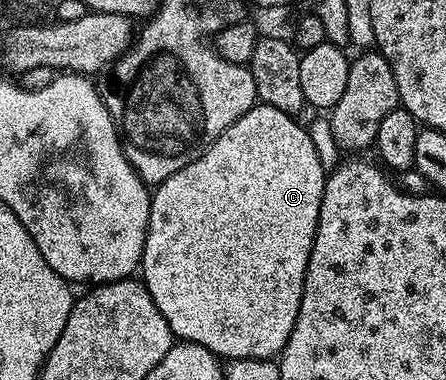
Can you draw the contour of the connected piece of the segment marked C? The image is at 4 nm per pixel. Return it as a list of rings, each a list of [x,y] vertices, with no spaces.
[[[255,103],[247,113],[240,115],[236,123],[228,126],[202,152],[200,159],[188,163],[188,167],[180,167],[176,175],[158,184],[150,198],[150,218],[142,252],[140,280],[152,295],[156,307],[160,307],[160,315],[164,315],[168,327],[174,332],[178,341],[191,341],[197,345],[203,345],[220,359],[230,361],[269,361],[281,354],[282,348],[288,343],[288,335],[292,335],[292,327],[300,311],[306,268],[308,259],[312,255],[312,243],[316,239],[320,203],[327,176],[328,170],[320,163],[320,155],[316,155],[316,147],[312,147],[309,128],[305,124],[301,125],[298,119],[289,113],[271,105]]]

